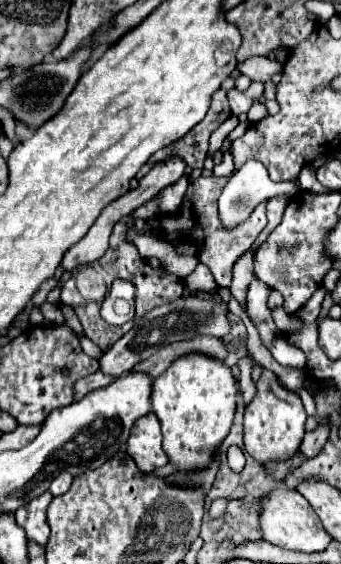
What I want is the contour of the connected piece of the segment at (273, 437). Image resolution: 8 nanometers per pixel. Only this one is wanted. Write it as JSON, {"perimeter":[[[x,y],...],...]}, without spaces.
{"perimeter":[[[264,370],[254,384],[256,396],[244,412],[244,450],[262,464],[268,460],[286,460],[298,450],[304,438],[306,410],[302,400],[296,392],[286,390],[270,370]]]}

